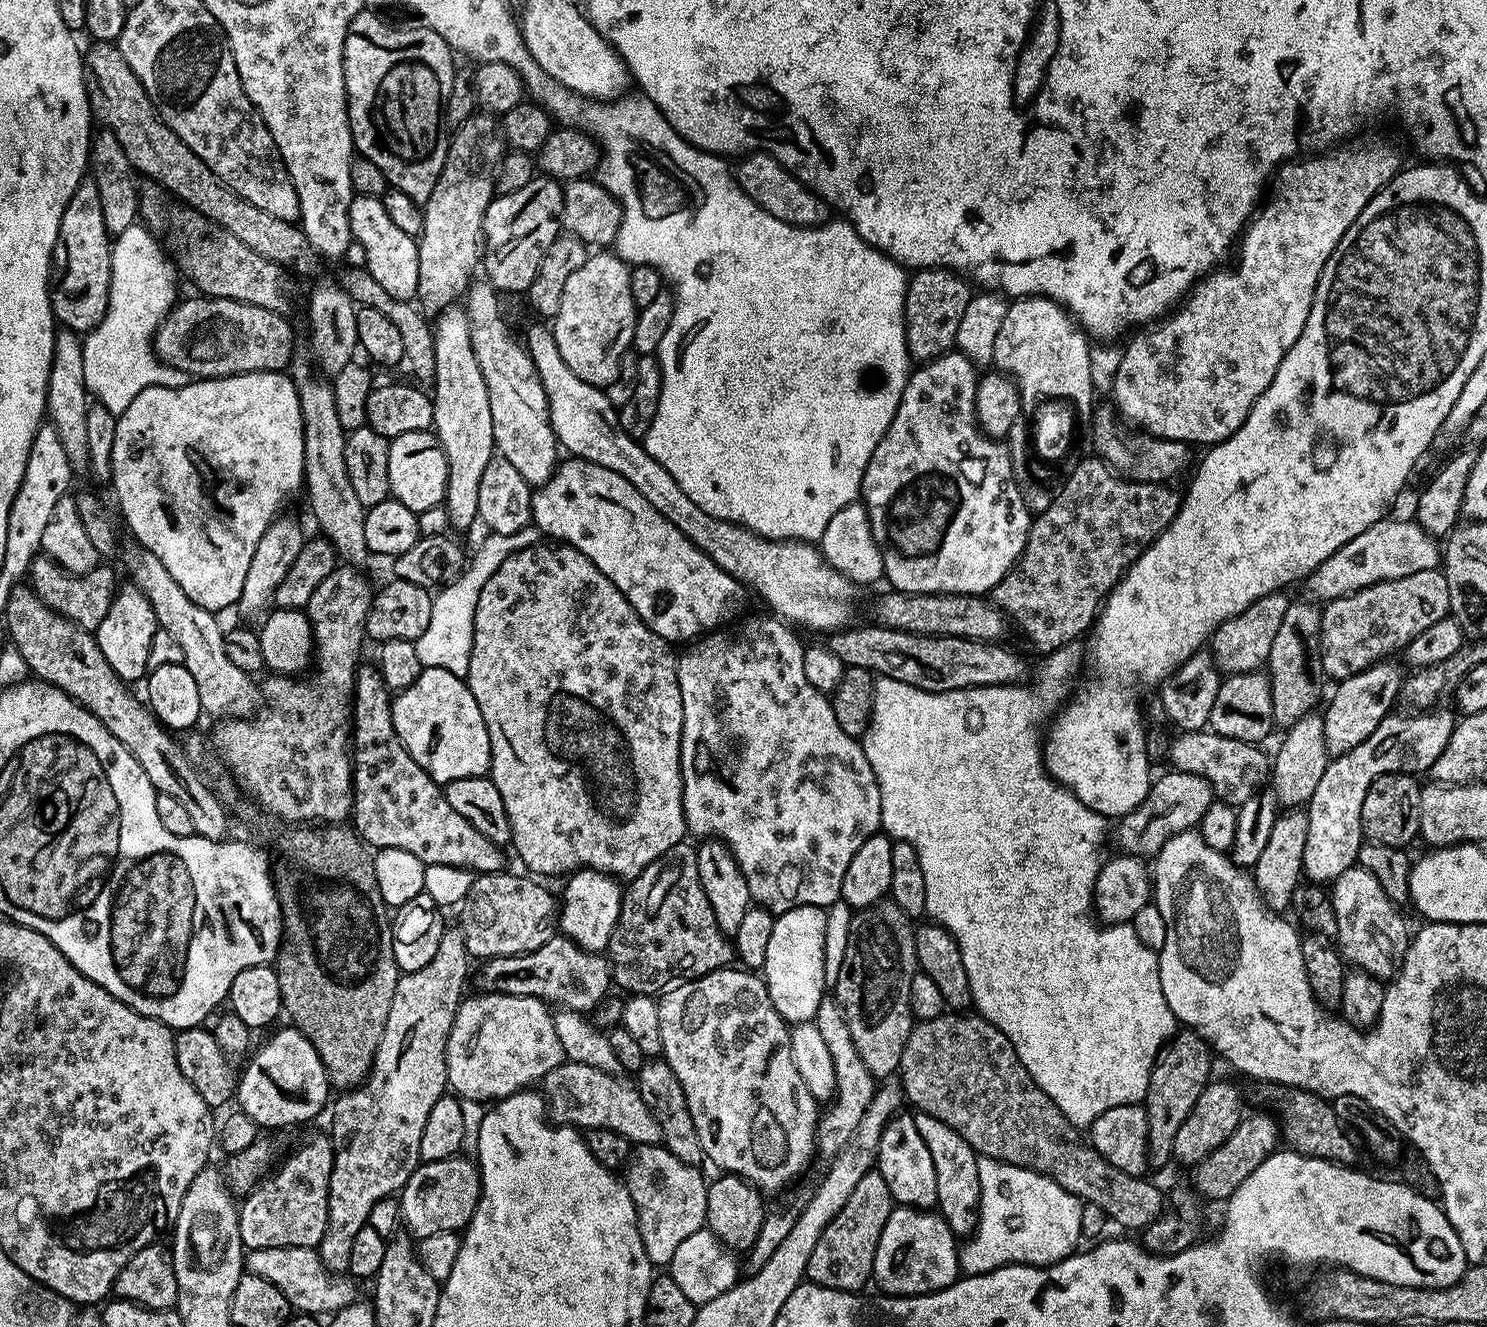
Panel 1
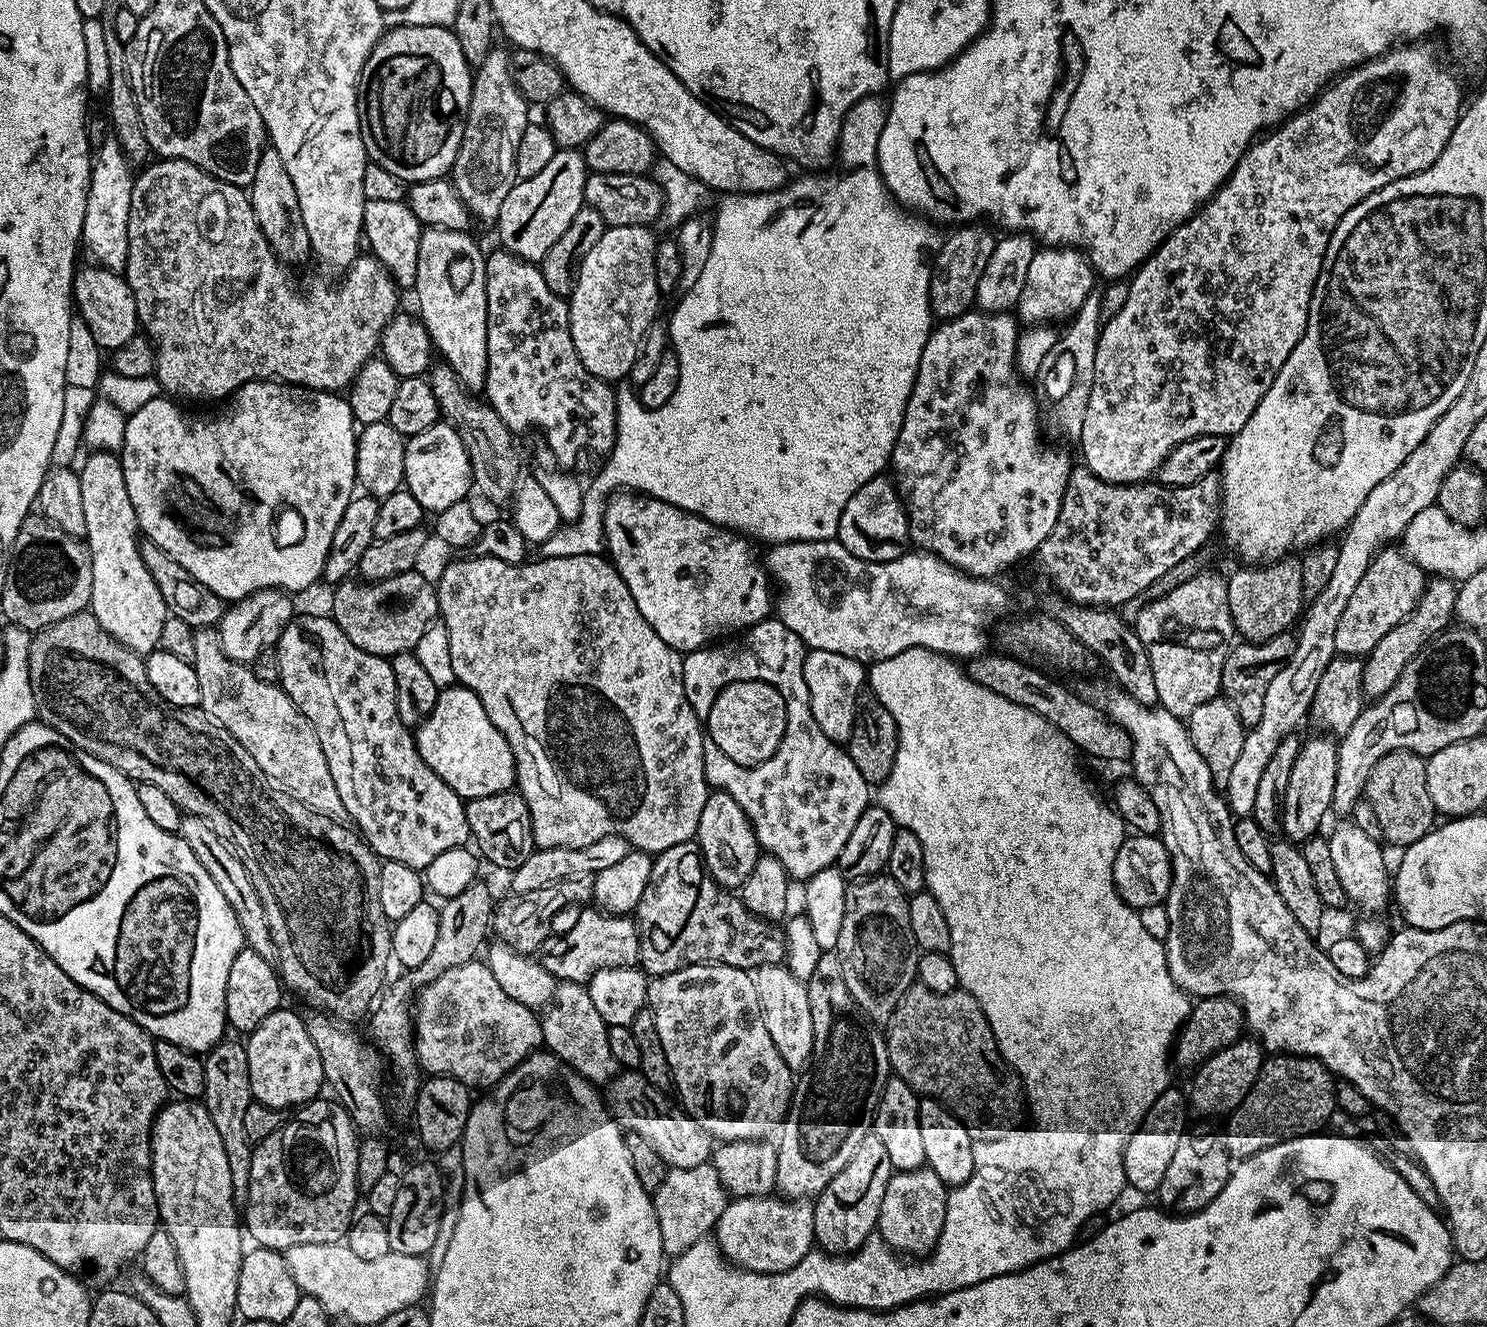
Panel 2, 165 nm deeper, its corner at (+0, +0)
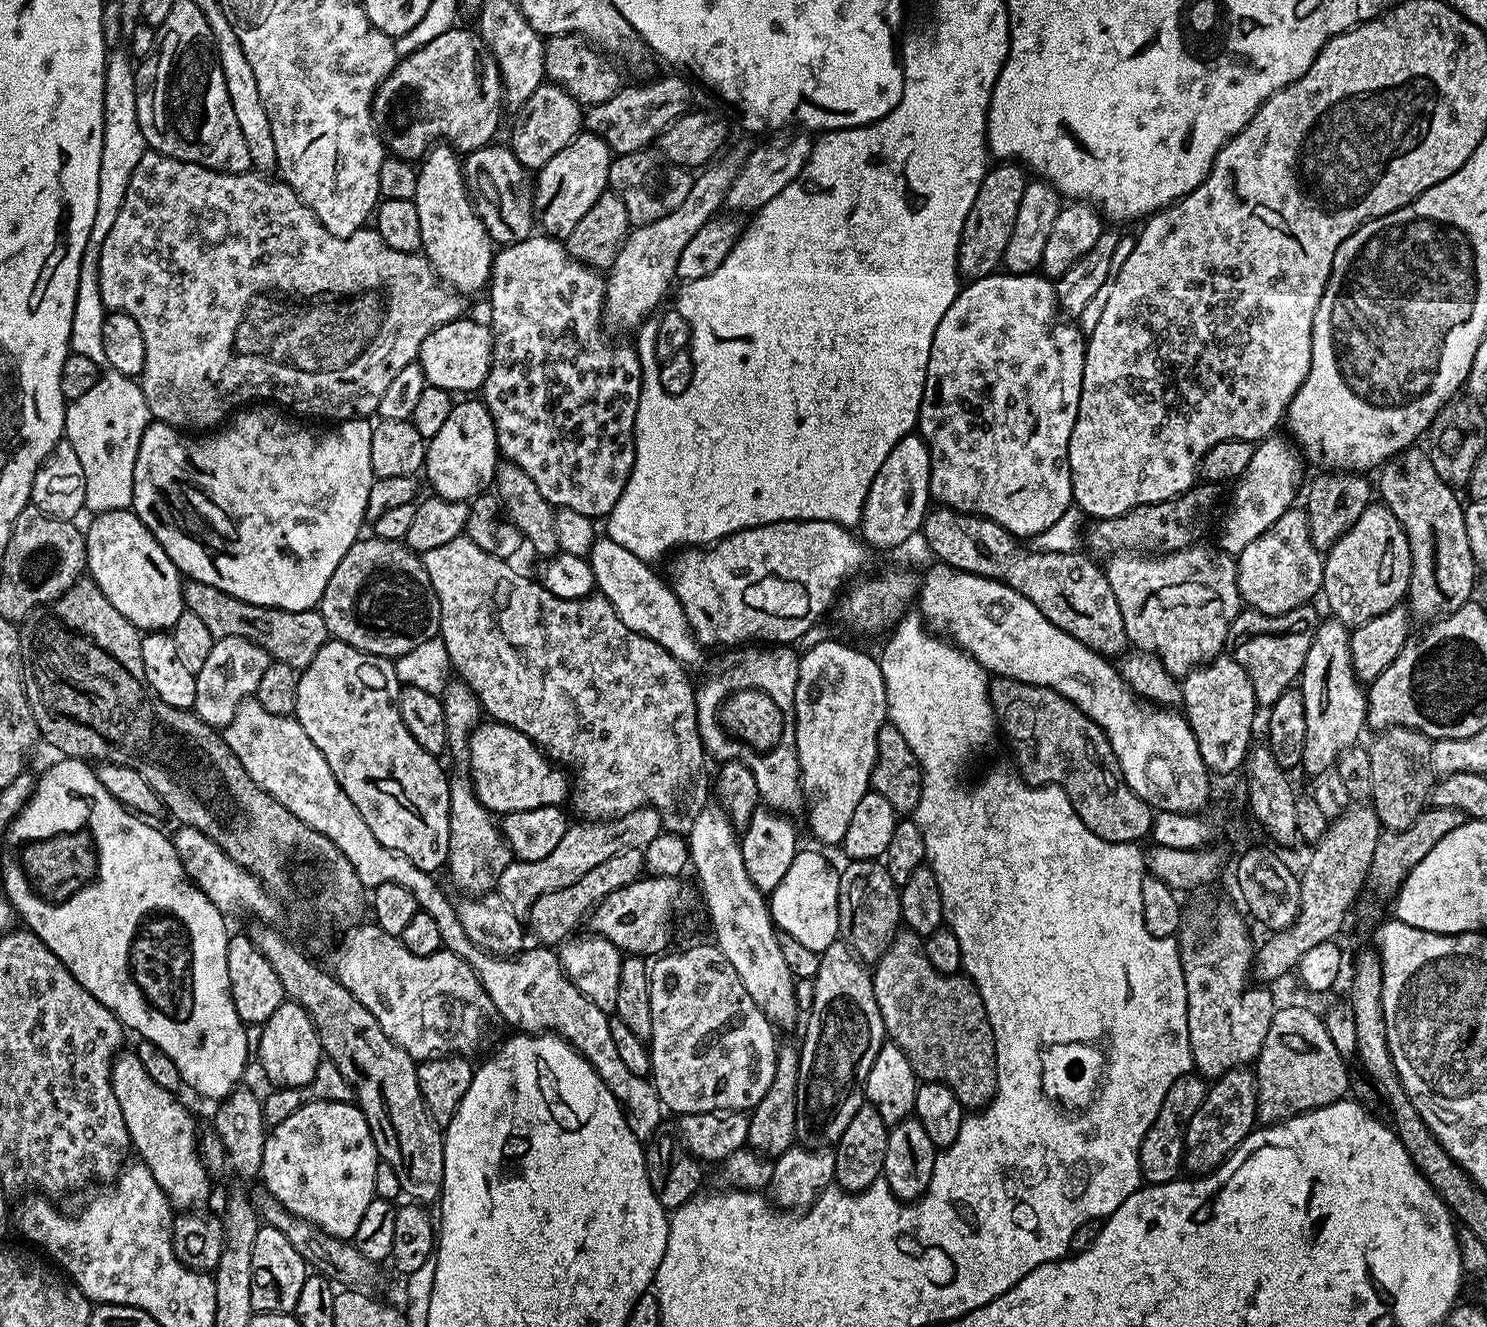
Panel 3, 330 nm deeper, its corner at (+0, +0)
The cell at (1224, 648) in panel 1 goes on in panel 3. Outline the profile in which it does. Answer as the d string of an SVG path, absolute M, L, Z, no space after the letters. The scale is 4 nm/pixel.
M1300 506L1288 508L1266 534L1258 534L1246 550L1238 553L1235 562L1241 601L1254 612L1286 614L1299 604L1315 601L1324 586L1324 556L1310 538L1308 513Z

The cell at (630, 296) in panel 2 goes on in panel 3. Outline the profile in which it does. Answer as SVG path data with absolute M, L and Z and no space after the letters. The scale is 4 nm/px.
M745 147L734 149L729 156L721 155L693 179L690 194L686 194L686 202L682 202L678 210L666 214L666 218L658 218L658 222L642 224L629 231L616 261L606 272L604 314L609 329L621 328L631 333L652 316L652 311L655 313L661 307L660 299L667 294L668 283L673 283L676 274L678 254L682 254L686 242L690 242L704 223L713 219L723 207L730 182L734 182L748 154L749 149Z

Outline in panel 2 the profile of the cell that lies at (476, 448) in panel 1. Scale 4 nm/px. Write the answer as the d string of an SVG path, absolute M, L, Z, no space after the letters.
M425 227L420 234L418 266L414 293L420 303L419 319L423 320L432 339L433 349L442 355L443 363L449 364L458 374L460 383L469 392L476 394L483 389L488 369L488 303L486 302L486 256L468 232L455 232L445 228Z

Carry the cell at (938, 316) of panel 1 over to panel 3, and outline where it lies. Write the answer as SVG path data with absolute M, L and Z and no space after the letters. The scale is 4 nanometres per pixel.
M1016 162L997 163L989 167L982 178L982 186L978 186L978 198L974 198L970 214L966 214L966 226L962 226L960 249L956 255L956 267L965 281L993 275L1001 267L1006 242L1010 242L1010 234L1014 234L1014 218L1018 218L1022 190L1026 190L1029 179L1029 173Z

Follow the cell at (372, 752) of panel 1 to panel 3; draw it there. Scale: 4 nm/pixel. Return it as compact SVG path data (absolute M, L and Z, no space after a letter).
M330 638L324 643L322 650L318 650L318 654L314 654L314 662L307 664L298 675L298 698L294 715L302 726L302 730L306 730L306 734L310 734L310 742L314 742L314 746L318 746L318 750L322 750L322 758L326 758L326 762L330 762L330 770L334 770L334 778L338 782L338 786L342 786L342 790L346 790L346 798L350 798L350 802L354 802L358 814L362 814L366 826L370 826L370 834L374 834L374 838L378 838L378 842L391 852L397 852L410 858L410 862L414 862L414 866L436 874L439 873L439 868L441 871L448 862L448 847L450 846L450 786L448 782L450 776L449 773L444 773L443 766L436 761L439 759L433 753L422 750L422 746L418 746L418 742L414 742L414 734L410 734L410 730L406 730L406 726L400 721L398 702L401 687L395 663L389 657L371 656L346 642Z

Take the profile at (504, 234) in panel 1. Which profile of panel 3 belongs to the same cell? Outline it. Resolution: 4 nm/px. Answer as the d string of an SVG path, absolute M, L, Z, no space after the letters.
M582 130L568 143L566 150L558 150L558 154L554 154L554 158L550 158L550 162L546 162L546 166L535 173L532 207L539 227L541 224L544 227L541 229L547 235L567 238L570 230L578 226L582 214L586 214L586 210L590 210L590 206L594 206L594 202L598 202L600 195L608 188L608 175L613 159L614 154L606 146L606 142L602 142L602 138L598 138L593 132Z

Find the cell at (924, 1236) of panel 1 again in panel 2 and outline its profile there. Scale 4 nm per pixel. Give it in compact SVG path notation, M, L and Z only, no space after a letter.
M915 1168L909 1172L893 1171L886 1186L886 1198L882 1198L878 1235L889 1248L908 1258L923 1258L940 1240L942 1226L946 1222L949 1187L929 1168Z

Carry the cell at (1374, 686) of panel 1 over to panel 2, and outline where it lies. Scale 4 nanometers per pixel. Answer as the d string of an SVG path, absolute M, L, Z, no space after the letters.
M1432 578L1425 583L1418 606L1414 606L1412 613L1402 622L1398 622L1398 626L1394 626L1394 630L1390 630L1390 634L1385 634L1382 642L1378 642L1378 646L1374 646L1374 650L1368 652L1362 674L1362 690L1365 697L1385 696L1390 686L1394 686L1394 682L1402 678L1402 670L1410 662L1410 658L1418 655L1439 632L1453 623L1456 615L1456 589L1457 585L1447 578Z

